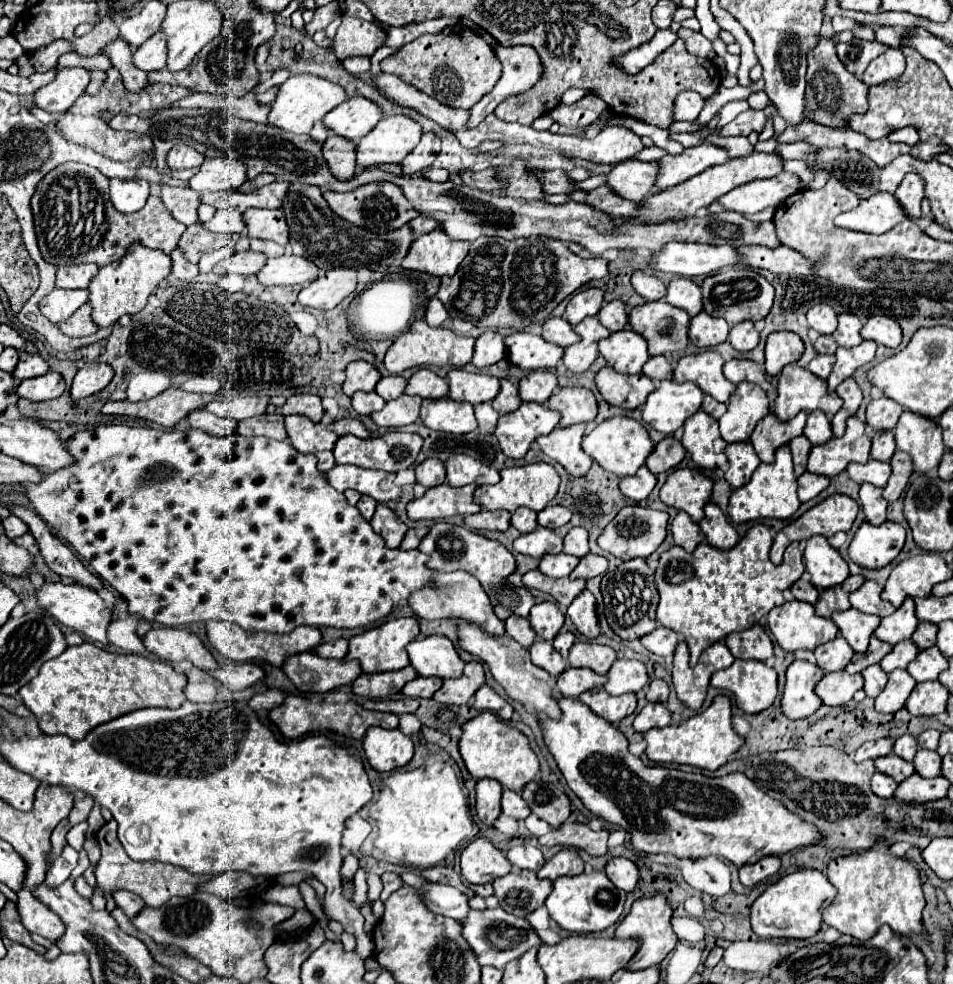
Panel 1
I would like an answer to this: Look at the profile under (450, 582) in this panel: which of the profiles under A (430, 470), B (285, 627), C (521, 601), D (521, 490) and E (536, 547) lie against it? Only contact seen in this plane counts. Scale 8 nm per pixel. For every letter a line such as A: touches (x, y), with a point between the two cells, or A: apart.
A: apart
B: touches (422, 587)
C: touches (492, 606)
D: apart
E: apart

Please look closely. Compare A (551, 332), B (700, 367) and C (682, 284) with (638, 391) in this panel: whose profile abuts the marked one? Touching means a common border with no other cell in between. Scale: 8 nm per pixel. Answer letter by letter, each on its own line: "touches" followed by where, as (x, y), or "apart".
A: apart
B: apart
C: apart

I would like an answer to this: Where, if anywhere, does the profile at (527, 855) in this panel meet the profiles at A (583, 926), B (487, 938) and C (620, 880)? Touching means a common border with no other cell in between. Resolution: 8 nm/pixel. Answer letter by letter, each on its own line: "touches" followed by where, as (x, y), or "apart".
A: apart
B: apart
C: apart

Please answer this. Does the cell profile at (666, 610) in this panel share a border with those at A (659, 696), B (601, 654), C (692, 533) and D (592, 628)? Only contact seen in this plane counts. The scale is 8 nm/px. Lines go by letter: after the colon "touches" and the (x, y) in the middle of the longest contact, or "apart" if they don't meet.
A: apart
B: apart
C: touches (686, 551)
D: apart

